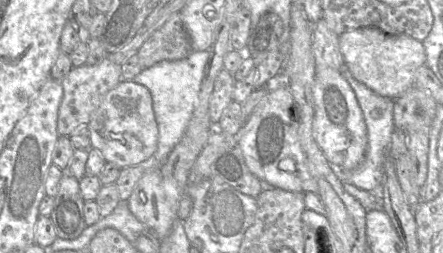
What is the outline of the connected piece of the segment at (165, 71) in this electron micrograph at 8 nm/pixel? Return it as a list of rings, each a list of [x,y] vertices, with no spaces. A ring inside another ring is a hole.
[[[192,51],[185,59],[162,61],[143,69],[132,81],[145,86],[151,93],[152,106],[158,126],[158,146],[153,156],[139,165],[144,170],[159,167],[183,137],[197,105],[209,51]]]

